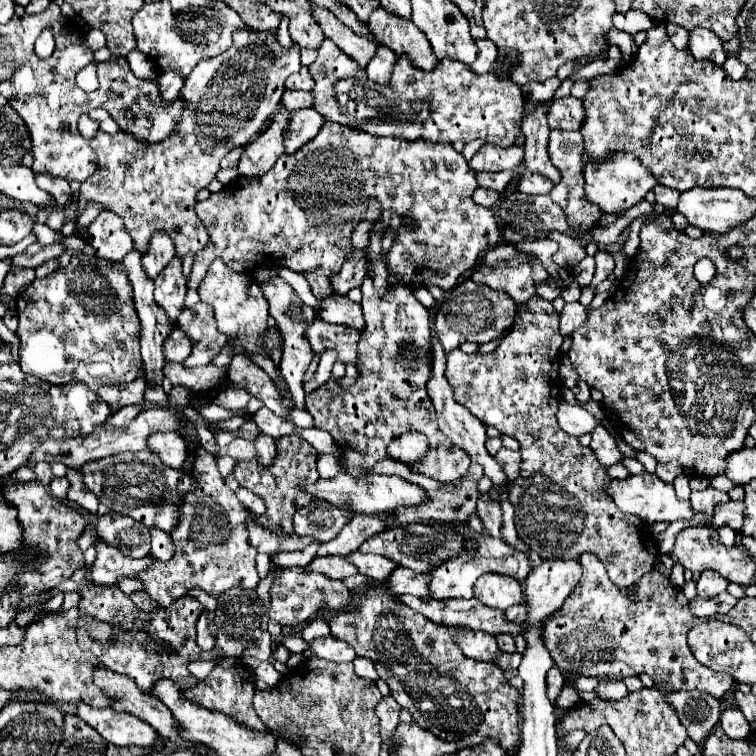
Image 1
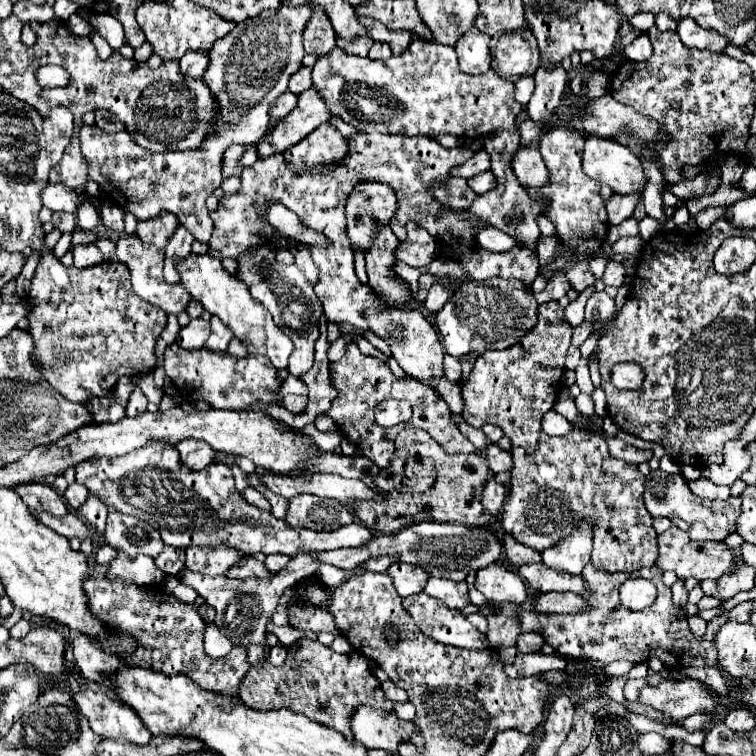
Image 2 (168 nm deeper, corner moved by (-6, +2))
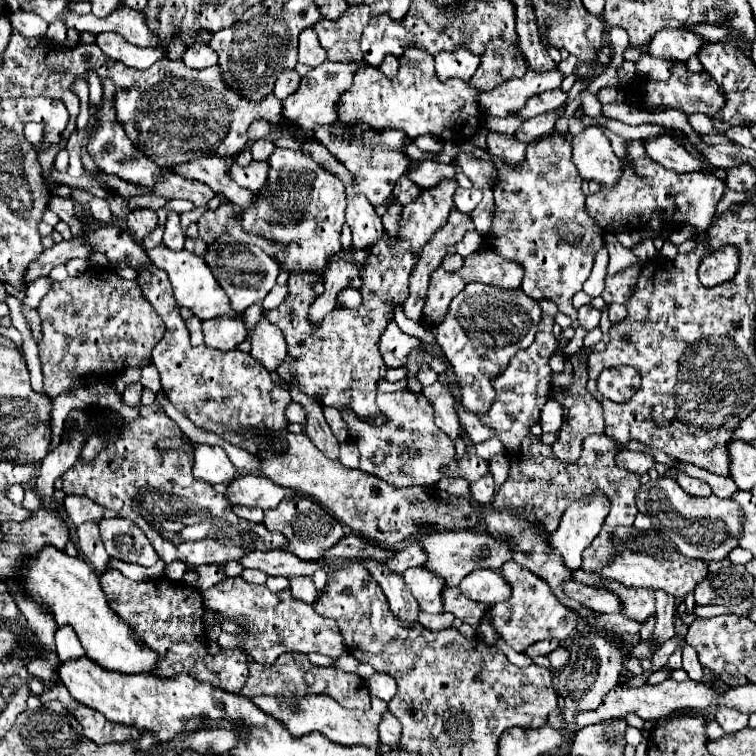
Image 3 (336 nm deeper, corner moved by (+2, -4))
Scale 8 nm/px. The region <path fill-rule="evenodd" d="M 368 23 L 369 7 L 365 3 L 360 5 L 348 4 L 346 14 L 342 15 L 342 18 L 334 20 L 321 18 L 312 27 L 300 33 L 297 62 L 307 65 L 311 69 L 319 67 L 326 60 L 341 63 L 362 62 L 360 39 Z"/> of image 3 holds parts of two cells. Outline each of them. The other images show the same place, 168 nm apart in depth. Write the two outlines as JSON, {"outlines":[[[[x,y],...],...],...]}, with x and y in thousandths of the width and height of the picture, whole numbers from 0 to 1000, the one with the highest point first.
{"outlines":[[[[483,4],[460,5],[458,19],[452,20],[452,24],[425,24],[413,37],[433,70],[433,79],[466,83],[479,82],[476,52],[487,30],[488,9]]],[[[413,36],[399,41],[394,50],[393,82],[406,86],[411,91],[422,89],[433,79],[433,70],[427,66],[419,45]]]]}

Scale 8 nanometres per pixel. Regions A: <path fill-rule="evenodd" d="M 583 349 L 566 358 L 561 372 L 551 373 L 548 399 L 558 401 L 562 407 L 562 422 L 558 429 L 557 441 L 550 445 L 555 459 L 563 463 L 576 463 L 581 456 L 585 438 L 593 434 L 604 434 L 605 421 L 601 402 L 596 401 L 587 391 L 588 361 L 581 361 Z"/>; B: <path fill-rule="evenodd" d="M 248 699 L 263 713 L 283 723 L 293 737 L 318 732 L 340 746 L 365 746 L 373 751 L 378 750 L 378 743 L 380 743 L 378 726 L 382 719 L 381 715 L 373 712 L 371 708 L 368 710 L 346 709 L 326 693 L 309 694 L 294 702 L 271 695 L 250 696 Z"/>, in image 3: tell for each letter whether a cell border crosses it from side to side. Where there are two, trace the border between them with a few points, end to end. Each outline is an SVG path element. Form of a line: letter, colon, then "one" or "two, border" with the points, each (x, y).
A: one
B: one

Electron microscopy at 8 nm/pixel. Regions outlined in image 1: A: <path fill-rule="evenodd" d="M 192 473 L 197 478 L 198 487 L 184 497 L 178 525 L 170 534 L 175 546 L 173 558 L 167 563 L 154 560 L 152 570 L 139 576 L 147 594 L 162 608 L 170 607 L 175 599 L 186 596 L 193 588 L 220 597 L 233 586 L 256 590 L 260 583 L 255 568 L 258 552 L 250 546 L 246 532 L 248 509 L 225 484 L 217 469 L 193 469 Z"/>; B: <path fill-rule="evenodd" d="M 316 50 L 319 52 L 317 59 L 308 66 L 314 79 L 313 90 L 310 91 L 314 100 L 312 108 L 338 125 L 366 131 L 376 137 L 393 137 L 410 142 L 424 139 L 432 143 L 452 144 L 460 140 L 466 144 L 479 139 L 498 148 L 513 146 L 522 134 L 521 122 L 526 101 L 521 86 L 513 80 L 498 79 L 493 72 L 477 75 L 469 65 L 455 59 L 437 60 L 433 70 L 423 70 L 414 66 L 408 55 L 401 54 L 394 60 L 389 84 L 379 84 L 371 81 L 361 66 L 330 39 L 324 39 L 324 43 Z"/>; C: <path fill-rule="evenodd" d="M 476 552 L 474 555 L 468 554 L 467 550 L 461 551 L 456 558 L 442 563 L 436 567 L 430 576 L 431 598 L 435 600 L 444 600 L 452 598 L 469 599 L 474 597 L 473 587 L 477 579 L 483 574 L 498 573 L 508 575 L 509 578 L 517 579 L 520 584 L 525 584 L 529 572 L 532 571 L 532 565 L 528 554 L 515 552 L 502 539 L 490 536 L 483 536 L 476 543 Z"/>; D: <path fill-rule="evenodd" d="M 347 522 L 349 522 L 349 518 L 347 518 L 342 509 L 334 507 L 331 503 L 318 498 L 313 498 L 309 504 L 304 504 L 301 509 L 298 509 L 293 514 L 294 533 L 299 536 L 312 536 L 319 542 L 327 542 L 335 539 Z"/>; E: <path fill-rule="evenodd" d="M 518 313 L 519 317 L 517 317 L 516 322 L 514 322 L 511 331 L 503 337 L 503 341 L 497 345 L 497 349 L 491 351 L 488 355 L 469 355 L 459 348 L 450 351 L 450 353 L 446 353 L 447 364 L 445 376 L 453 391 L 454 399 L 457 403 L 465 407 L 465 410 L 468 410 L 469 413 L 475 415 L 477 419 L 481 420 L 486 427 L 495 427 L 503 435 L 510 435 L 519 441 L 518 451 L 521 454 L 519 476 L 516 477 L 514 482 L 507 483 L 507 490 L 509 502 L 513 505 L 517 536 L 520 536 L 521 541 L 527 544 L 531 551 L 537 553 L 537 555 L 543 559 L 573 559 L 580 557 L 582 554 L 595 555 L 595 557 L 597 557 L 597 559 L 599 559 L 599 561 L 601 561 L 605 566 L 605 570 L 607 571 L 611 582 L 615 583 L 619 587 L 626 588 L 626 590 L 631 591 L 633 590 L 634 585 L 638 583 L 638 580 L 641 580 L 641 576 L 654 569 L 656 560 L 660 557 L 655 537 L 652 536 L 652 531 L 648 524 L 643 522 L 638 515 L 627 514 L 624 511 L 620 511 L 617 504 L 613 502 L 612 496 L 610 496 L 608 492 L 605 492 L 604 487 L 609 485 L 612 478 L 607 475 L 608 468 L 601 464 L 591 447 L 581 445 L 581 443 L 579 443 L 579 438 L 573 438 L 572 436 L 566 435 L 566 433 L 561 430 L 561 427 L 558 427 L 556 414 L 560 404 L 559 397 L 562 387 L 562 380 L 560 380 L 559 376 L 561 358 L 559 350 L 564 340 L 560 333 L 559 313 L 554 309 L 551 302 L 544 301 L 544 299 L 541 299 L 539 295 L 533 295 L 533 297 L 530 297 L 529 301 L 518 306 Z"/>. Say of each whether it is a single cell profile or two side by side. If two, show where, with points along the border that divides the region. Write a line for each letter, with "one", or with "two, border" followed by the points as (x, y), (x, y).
A: one
B: one
C: one
D: one
E: one

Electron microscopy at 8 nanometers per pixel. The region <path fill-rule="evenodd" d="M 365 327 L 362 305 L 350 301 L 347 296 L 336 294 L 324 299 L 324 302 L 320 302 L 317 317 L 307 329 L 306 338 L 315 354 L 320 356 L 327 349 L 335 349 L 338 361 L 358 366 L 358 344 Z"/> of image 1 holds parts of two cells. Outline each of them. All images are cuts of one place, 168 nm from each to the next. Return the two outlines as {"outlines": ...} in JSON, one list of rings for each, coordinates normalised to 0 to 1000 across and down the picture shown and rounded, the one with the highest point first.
{"outlines":[[[[447,389],[423,399],[419,419],[433,427],[470,433],[478,439],[484,433],[479,403],[463,398],[459,392]]],[[[418,419],[406,435],[405,447],[419,470],[443,462],[447,478],[474,484],[474,455],[479,439],[470,433],[433,427]]]]}

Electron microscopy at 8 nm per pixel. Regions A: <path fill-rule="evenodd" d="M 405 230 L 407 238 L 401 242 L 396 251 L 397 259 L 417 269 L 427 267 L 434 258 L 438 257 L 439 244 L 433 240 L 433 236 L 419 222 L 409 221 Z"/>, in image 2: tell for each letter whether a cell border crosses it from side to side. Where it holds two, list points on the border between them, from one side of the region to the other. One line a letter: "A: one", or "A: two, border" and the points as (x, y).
A: one

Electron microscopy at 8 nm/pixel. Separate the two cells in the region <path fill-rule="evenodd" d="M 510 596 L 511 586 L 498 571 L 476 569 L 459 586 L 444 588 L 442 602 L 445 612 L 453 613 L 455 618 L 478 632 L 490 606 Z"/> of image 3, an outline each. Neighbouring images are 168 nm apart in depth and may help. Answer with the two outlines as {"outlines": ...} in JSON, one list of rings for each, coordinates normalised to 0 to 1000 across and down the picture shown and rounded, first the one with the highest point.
{"outlines":[[[[630,753],[606,776],[618,792],[643,798],[644,802],[655,802],[655,798],[676,788],[676,775],[659,755],[651,753]]],[[[591,775],[585,786],[586,803],[594,811],[599,811],[602,817],[608,819],[611,824],[623,827],[628,835],[634,835],[634,829],[644,807],[648,802],[643,798],[628,796],[624,792],[618,792],[607,776]]]]}

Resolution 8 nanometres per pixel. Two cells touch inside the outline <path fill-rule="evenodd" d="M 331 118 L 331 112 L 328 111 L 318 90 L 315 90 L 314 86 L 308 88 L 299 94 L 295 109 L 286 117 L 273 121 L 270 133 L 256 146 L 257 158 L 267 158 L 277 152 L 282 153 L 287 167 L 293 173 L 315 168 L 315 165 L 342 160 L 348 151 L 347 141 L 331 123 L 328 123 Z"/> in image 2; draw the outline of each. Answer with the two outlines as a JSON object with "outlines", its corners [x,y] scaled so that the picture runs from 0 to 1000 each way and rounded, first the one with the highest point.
{"outlines":[[[[415,114],[407,116],[396,124],[390,144],[378,155],[361,160],[357,176],[339,193],[340,209],[358,208],[366,201],[376,204],[438,156],[421,119]]],[[[427,163],[376,202],[380,221],[388,229],[442,216],[458,208],[459,187],[438,163]]]]}

